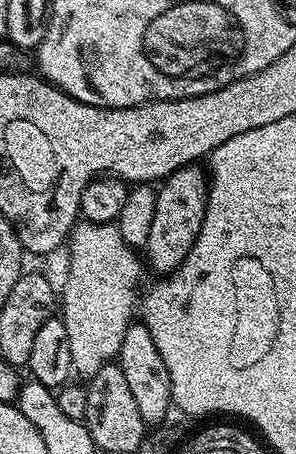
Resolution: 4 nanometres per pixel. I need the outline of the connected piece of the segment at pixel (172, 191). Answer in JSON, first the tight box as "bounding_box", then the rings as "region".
{"bounding_box":[143,165,209,273],"region":[[[190,165],[173,171],[156,188],[155,217],[152,218],[150,236],[143,248],[147,263],[161,273],[172,273],[191,253],[203,225],[203,217],[209,200],[209,181],[200,166]]]}

